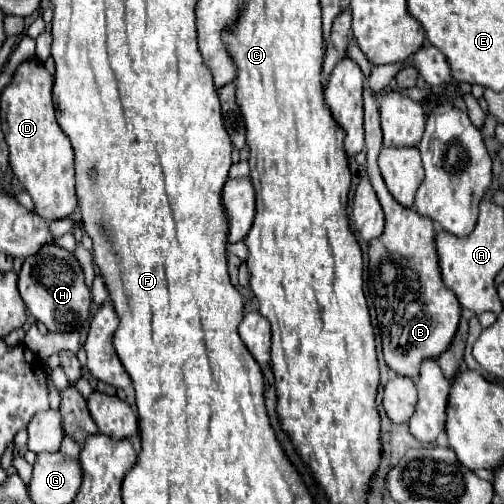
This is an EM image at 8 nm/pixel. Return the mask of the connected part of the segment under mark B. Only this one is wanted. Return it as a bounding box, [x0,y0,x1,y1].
[364,84,460,378]

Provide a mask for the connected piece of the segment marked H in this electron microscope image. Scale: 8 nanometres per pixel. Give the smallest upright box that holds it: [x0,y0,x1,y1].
[18,246,92,332]

